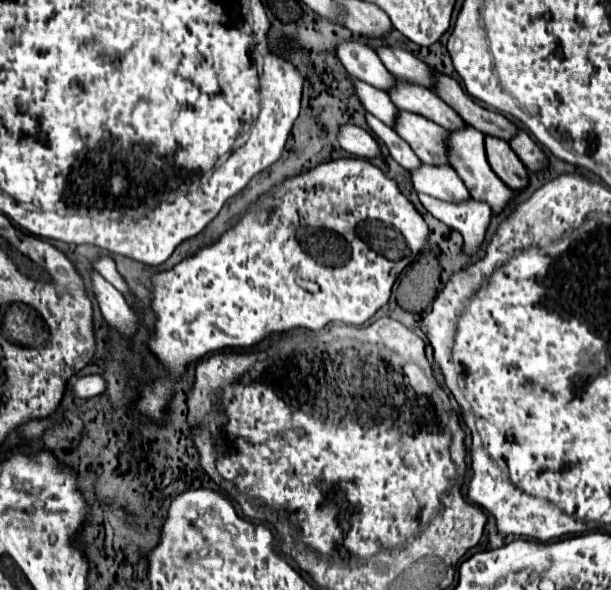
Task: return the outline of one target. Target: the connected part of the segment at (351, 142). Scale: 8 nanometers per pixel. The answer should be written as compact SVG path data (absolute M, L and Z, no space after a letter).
M352 123L342 125L338 129L338 143L340 143L340 147L344 151L348 151L354 157L366 157L366 159L370 159L370 157L380 155L376 139L366 129L356 127Z

